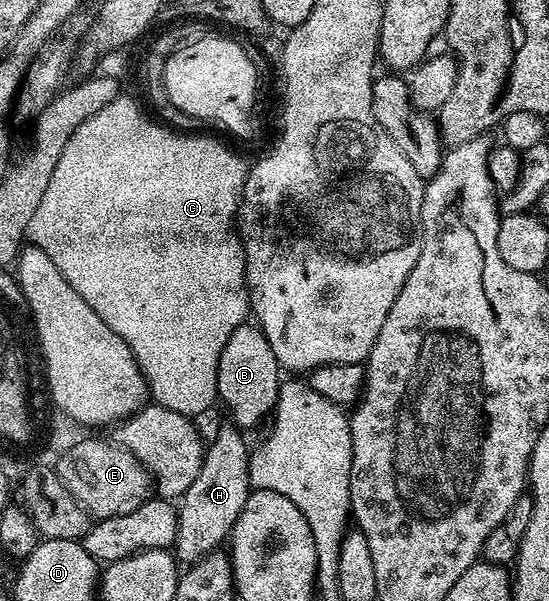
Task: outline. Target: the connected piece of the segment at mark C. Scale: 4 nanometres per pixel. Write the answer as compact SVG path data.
M118 96L111 104L107 104L107 108L95 112L95 116L87 119L71 136L71 140L67 140L67 148L63 148L63 156L59 156L59 164L55 164L55 172L51 172L51 184L47 184L43 200L39 200L39 208L35 208L35 212L29 215L28 241L51 258L67 284L71 284L71 288L75 288L75 292L79 292L79 296L83 296L83 300L91 304L95 313L128 344L145 375L152 401L163 408L171 408L171 412L198 416L197 414L211 409L213 402L215 406L218 401L219 356L223 356L223 347L227 345L227 340L231 340L231 332L246 325L251 314L249 289L245 283L245 243L235 225L241 193L245 187L247 162L235 151L228 150L223 143L216 142L216 137L202 136L197 132L178 132L160 121L157 122L152 122L125 96Z

